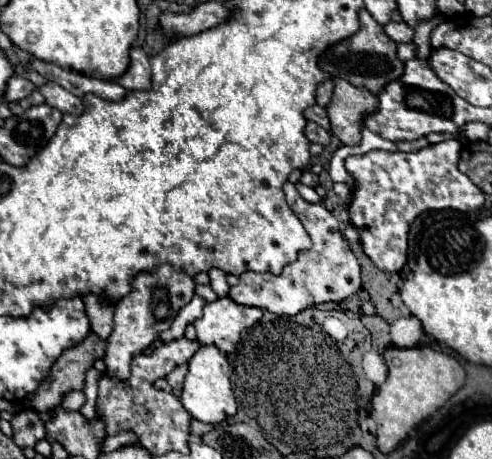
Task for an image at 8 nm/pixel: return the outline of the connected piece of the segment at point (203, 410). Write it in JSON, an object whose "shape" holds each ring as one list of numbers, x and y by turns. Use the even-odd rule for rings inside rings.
{"shape":[[201,345,187,365,189,373,181,391,181,403,189,415,203,423,221,423,223,419,233,417,237,413,237,403,229,381,227,357,215,345]]}

